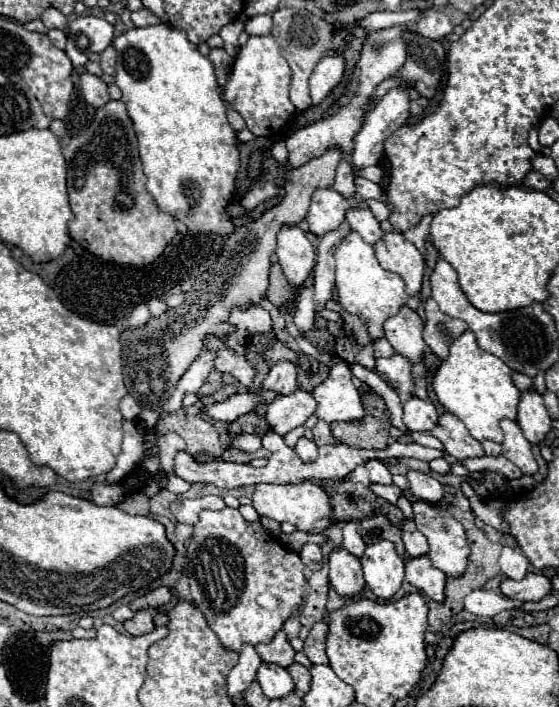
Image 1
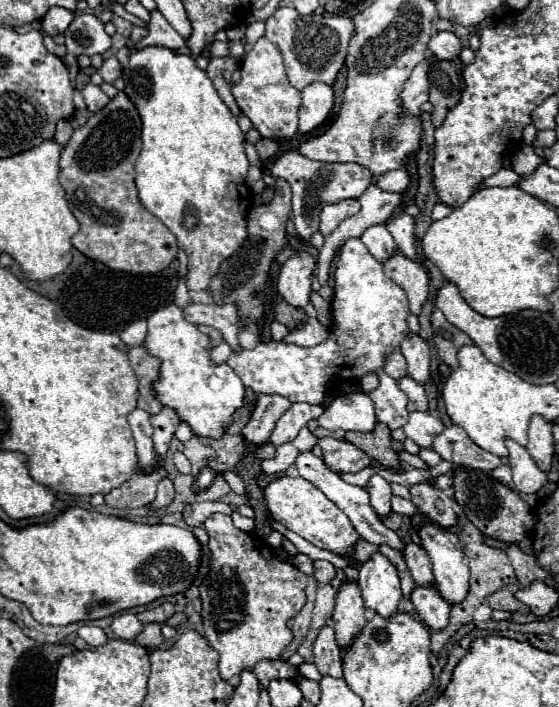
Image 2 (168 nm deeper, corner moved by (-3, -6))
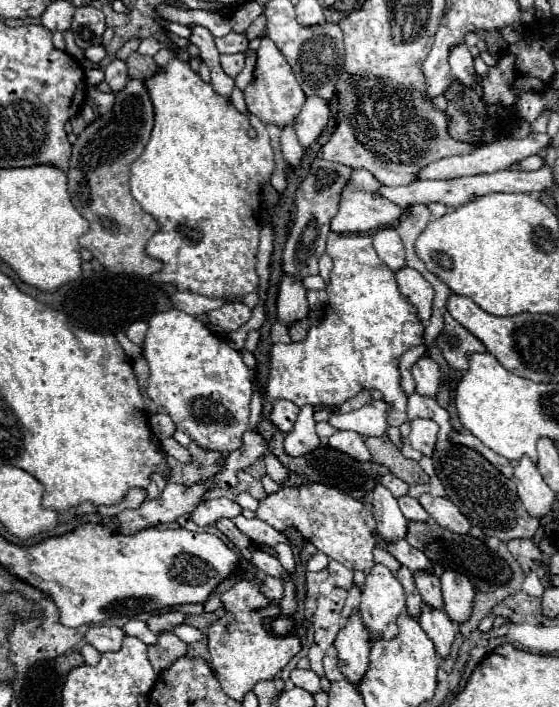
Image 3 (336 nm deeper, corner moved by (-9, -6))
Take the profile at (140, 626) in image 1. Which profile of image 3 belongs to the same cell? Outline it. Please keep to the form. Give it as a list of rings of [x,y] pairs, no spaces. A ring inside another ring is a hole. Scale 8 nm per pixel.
[[[163,631],[157,637],[155,645],[149,645],[149,661],[157,673],[161,673],[173,659],[183,657],[187,653],[187,643],[183,643],[177,635],[171,631]]]

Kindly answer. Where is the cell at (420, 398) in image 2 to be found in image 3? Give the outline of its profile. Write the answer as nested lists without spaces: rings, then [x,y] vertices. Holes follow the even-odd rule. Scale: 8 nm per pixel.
[[[413,393],[409,397],[409,407],[407,407],[407,415],[409,419],[417,419],[417,417],[427,417],[433,419],[441,429],[439,429],[439,441],[433,453],[433,461],[435,461],[435,473],[441,479],[447,497],[459,507],[459,511],[477,527],[481,527],[481,531],[487,537],[497,537],[501,541],[511,541],[511,539],[533,539],[535,531],[541,525],[539,517],[533,517],[525,511],[519,495],[517,495],[517,487],[511,479],[507,479],[505,475],[501,475],[487,459],[483,459],[477,451],[463,447],[463,445],[455,445],[449,441],[449,435],[453,435],[453,427],[449,423],[449,413],[437,405],[437,401],[433,397],[425,397],[419,393]]]

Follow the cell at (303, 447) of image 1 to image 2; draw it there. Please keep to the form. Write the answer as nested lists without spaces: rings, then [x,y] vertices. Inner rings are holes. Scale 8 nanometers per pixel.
[[[301,453],[301,455],[297,457],[297,461],[295,461],[295,467],[297,467],[297,471],[299,471],[299,475],[301,475],[303,479],[307,479],[307,481],[311,481],[315,487],[319,487],[319,489],[349,517],[349,521],[353,523],[353,527],[355,527],[355,531],[361,535],[361,539],[365,539],[365,541],[369,541],[369,543],[375,543],[375,545],[389,545],[389,547],[393,547],[393,549],[397,549],[397,551],[403,551],[403,541],[399,539],[399,535],[397,535],[395,531],[387,529],[387,527],[383,525],[383,521],[377,517],[377,513],[373,511],[373,507],[369,505],[369,493],[365,491],[365,487],[349,485],[349,483],[341,481],[341,477],[339,477],[335,471],[331,471],[331,469],[323,463],[323,459],[315,457],[313,453]]]

